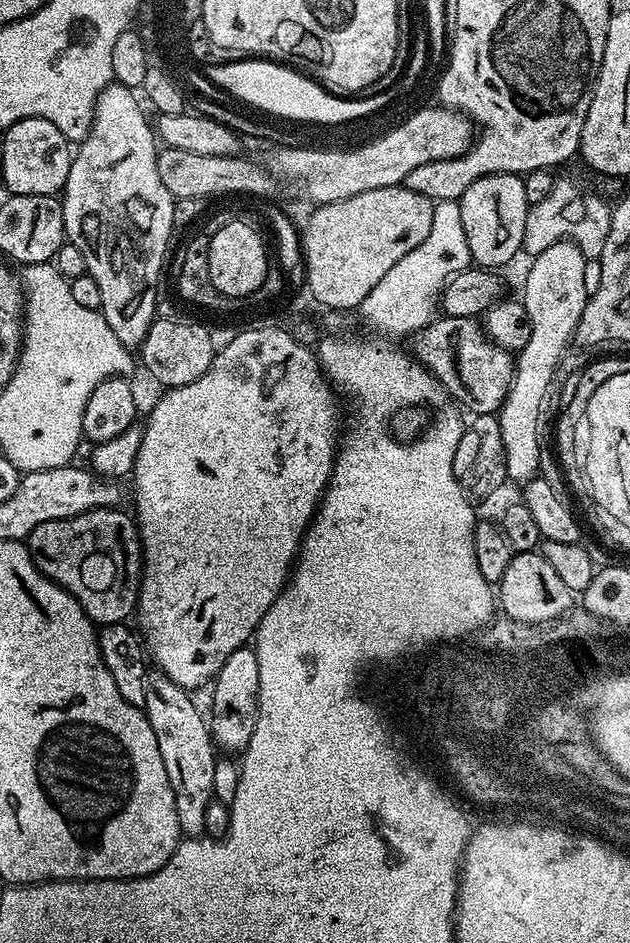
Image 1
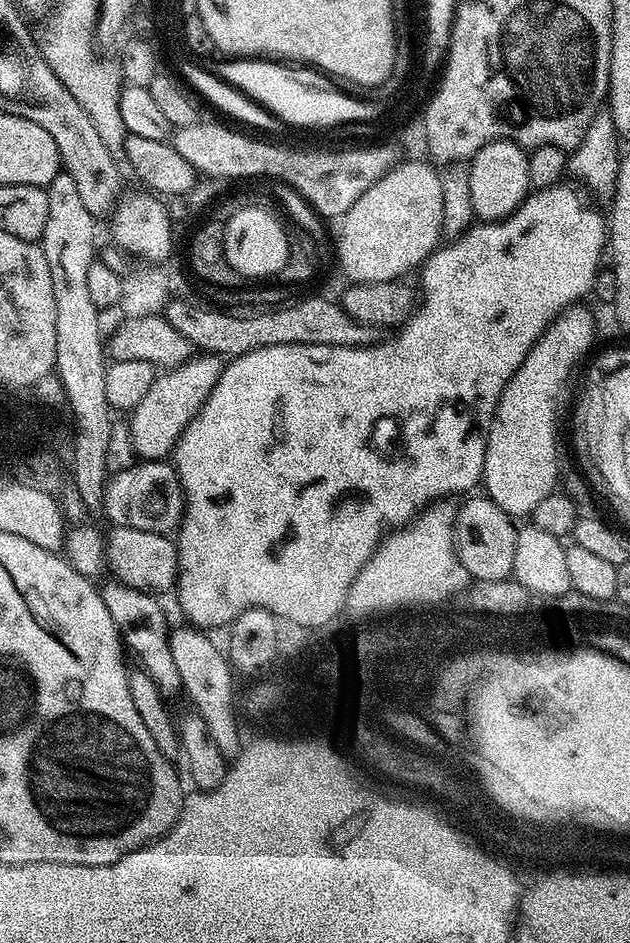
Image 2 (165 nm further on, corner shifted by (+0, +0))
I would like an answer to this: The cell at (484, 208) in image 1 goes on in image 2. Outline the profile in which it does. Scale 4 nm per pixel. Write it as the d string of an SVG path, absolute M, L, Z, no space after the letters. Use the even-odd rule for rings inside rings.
M495 140L482 150L478 150L467 165L468 170L468 203L472 205L472 216L484 222L505 220L511 212L515 212L530 195L528 183L528 152L521 148L515 140Z

